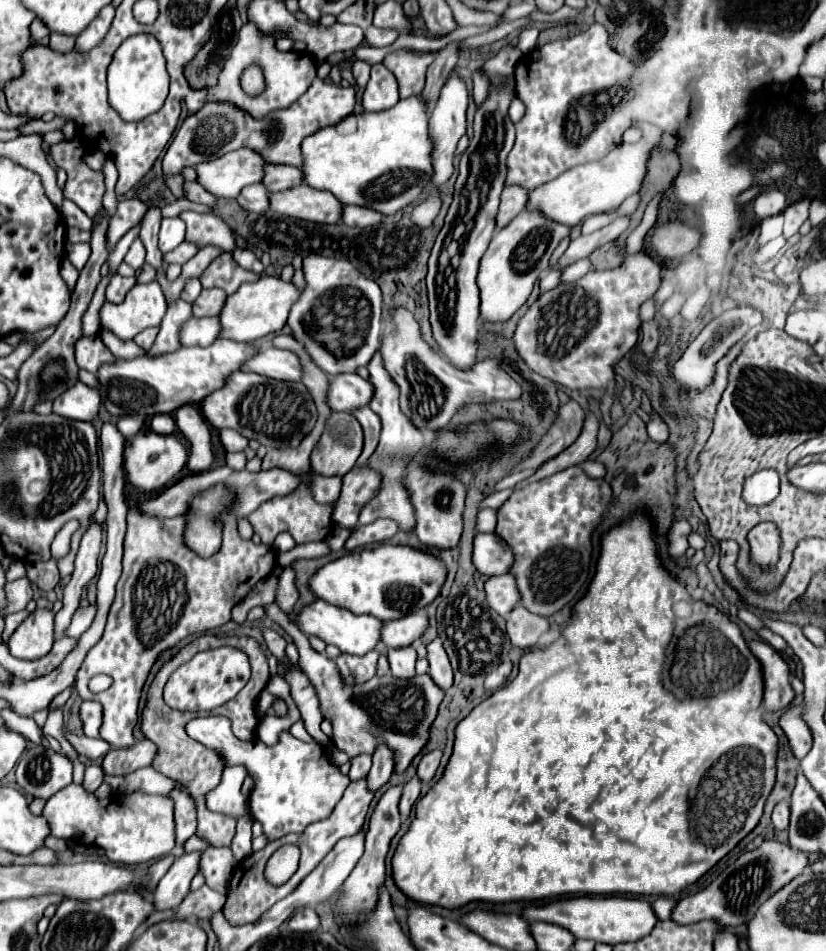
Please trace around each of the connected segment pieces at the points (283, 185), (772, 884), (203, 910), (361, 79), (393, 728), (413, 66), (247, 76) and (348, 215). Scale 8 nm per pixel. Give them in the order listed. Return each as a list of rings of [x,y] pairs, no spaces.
[[[267,165],[267,173],[263,175],[261,183],[267,187],[267,191],[285,191],[303,183],[303,171],[289,165]]]
[[[763,841],[763,845],[751,853],[741,855],[735,863],[731,863],[707,889],[679,899],[671,911],[671,919],[679,925],[691,925],[697,921],[717,921],[723,927],[737,927],[747,923],[759,905],[767,901],[775,891],[787,885],[793,877],[807,869],[807,857],[801,851],[791,849],[779,841]]]
[[[203,885],[197,891],[189,891],[183,903],[177,907],[177,919],[209,919],[213,913],[221,911],[225,897]]]
[[[357,61],[353,67],[353,75],[357,79],[357,85],[359,87],[365,87],[367,81],[369,81],[369,71],[371,71],[371,65],[367,61]]]
[[[271,603],[267,609],[267,617],[279,623],[295,641],[299,649],[299,667],[315,685],[323,717],[333,723],[333,745],[345,751],[349,757],[353,755],[373,755],[379,743],[391,747],[395,773],[403,773],[409,763],[421,753],[421,749],[429,741],[429,727],[437,717],[439,703],[445,693],[433,683],[433,679],[425,675],[415,675],[413,679],[395,679],[393,675],[373,677],[367,683],[345,685],[335,661],[311,649],[309,639],[297,629],[297,625],[275,605]]]
[[[409,49],[395,51],[393,55],[385,57],[385,63],[393,75],[397,75],[399,81],[399,95],[413,97],[419,95],[425,85],[425,71],[429,63],[433,61],[433,55],[413,55]]]
[[[251,65],[245,73],[243,73],[243,89],[249,95],[255,95],[259,91],[263,91],[263,75],[261,69],[257,65]]]
[[[349,205],[349,207],[343,207],[339,221],[345,223],[347,227],[371,227],[375,223],[381,223],[383,215],[377,211],[371,211],[367,207]]]

